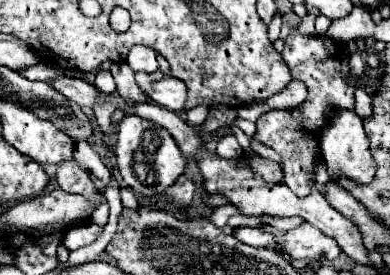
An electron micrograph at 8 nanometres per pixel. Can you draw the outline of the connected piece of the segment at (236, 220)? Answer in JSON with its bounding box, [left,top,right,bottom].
[228,215,267,228]

